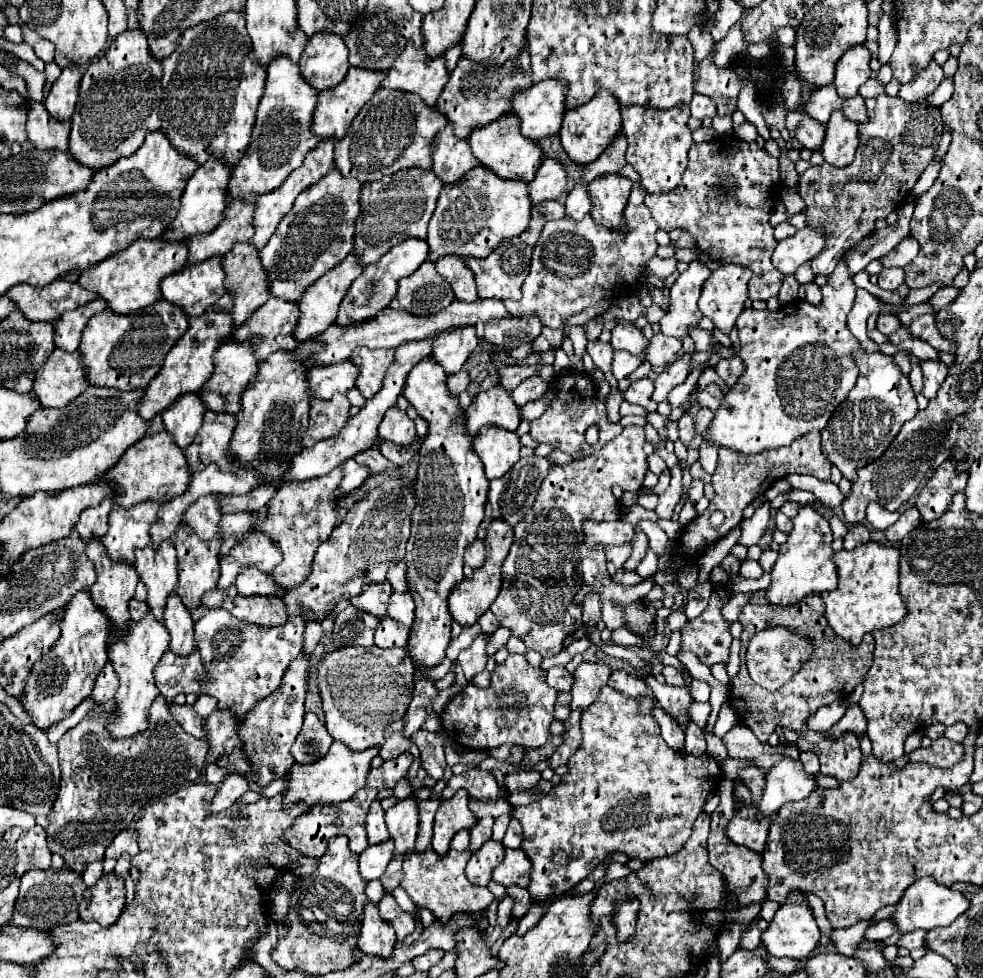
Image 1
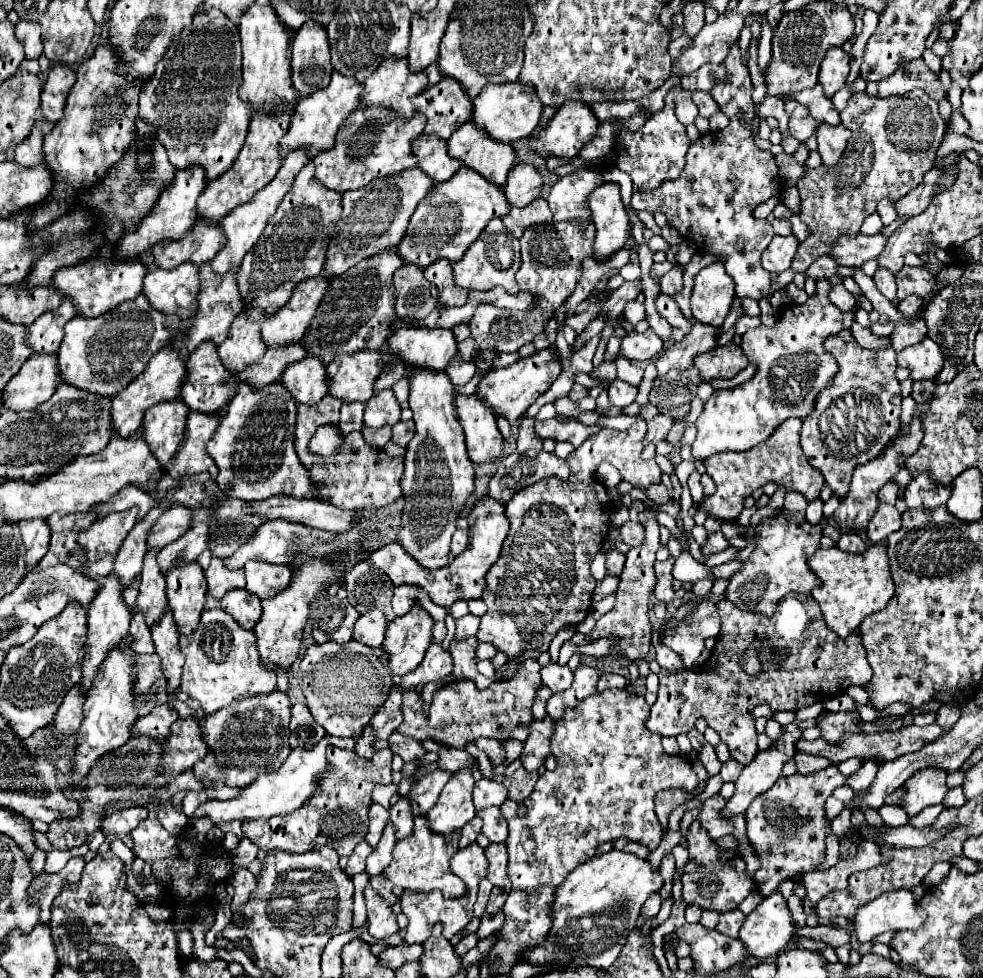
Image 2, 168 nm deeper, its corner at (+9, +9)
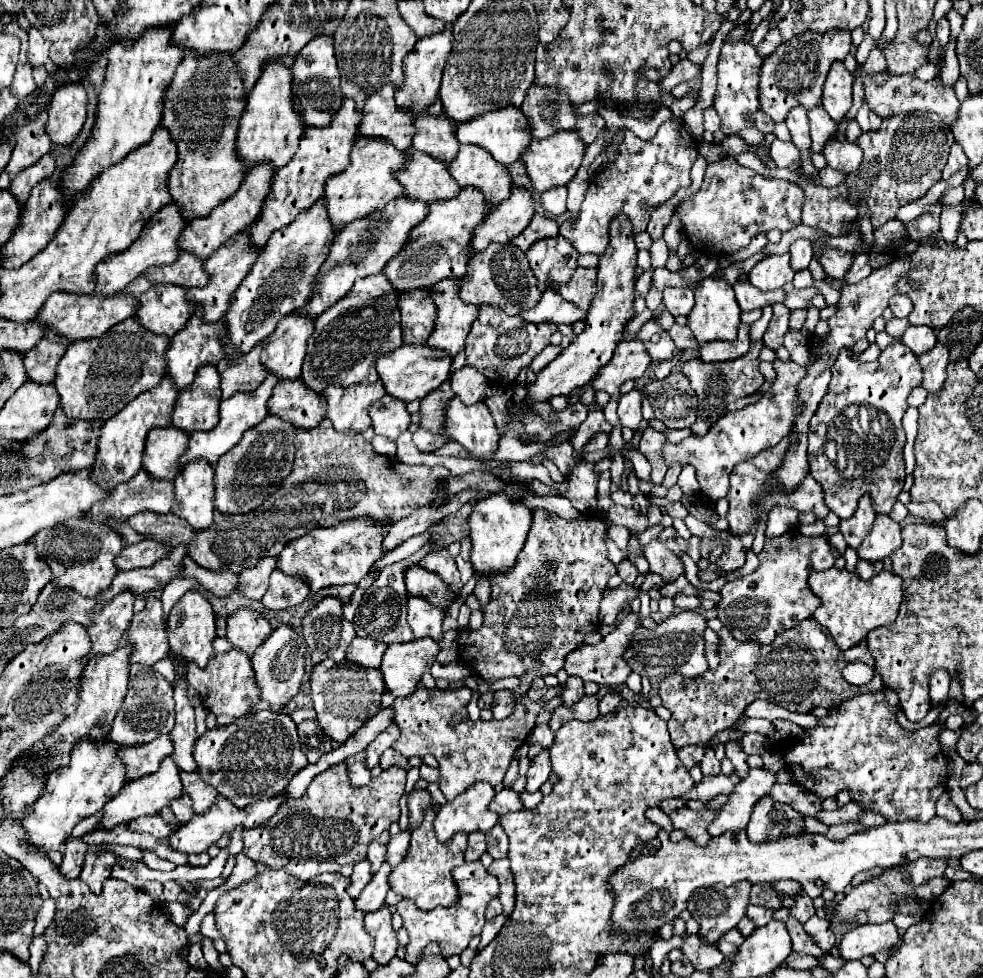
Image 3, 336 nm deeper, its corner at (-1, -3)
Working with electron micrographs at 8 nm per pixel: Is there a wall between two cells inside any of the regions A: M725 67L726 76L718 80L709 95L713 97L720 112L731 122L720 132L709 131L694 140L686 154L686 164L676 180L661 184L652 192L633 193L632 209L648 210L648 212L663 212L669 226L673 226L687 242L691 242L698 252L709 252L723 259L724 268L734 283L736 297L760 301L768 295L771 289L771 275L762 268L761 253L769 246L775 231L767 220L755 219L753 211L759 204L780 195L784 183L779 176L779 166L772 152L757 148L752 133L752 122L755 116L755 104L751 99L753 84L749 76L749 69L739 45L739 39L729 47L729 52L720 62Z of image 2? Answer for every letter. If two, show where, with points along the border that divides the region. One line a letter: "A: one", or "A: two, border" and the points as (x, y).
A: one

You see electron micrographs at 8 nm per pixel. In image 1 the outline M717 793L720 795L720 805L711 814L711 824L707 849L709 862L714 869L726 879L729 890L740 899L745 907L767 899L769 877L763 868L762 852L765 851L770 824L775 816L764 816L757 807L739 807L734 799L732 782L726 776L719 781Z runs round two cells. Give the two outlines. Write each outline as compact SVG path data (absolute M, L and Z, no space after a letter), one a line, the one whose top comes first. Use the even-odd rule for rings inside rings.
M723 776L719 781L717 793L720 795L720 805L718 805L716 811L711 814L711 824L707 840L709 862L714 869L722 873L726 879L726 883L729 885L729 890L740 899L741 906L745 907L751 905L751 903L767 899L769 877L763 868L762 854L753 852L751 849L743 847L742 845L736 845L736 843L730 841L730 838L726 835L728 824L730 824L732 817L734 817L740 808L738 803L736 803L736 799L734 799L732 782L730 779L727 779L726 776Z
M757 807L739 808L726 828L726 835L736 845L742 845L753 852L765 851L770 824L775 816L764 816Z

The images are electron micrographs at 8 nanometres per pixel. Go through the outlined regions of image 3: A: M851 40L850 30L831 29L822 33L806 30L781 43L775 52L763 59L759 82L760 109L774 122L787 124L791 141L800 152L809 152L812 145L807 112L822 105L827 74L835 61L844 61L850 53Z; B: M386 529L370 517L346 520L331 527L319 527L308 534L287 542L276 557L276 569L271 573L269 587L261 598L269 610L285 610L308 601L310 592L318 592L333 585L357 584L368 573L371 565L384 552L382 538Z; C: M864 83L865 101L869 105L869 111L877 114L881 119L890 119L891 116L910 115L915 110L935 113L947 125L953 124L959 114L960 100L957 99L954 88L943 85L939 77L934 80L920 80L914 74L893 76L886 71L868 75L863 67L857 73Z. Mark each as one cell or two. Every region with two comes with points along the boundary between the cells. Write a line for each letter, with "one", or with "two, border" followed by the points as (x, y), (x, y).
A: two, border (807, 111), (801, 106), (795, 106), (784, 117), (784, 121)
B: two, border (276, 569), (289, 575), (298, 576), (312, 591)
C: one

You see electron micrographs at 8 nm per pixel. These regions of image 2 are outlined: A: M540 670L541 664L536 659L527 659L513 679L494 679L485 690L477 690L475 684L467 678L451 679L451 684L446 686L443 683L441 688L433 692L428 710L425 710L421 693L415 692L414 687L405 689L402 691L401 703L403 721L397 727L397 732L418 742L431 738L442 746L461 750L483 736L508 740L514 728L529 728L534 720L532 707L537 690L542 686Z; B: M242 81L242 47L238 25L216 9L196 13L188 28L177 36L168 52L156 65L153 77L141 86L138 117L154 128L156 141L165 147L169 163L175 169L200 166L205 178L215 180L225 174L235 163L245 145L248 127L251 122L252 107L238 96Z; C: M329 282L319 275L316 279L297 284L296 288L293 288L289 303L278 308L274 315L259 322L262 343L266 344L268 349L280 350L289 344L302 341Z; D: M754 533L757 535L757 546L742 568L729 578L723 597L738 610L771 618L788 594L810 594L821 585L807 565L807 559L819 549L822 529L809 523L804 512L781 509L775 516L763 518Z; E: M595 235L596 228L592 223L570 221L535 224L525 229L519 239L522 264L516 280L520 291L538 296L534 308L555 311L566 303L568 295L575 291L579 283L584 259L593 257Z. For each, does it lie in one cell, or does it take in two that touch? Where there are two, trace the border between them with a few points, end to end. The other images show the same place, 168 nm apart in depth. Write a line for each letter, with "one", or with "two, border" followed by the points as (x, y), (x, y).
A: one
B: one
C: one
D: one
E: one

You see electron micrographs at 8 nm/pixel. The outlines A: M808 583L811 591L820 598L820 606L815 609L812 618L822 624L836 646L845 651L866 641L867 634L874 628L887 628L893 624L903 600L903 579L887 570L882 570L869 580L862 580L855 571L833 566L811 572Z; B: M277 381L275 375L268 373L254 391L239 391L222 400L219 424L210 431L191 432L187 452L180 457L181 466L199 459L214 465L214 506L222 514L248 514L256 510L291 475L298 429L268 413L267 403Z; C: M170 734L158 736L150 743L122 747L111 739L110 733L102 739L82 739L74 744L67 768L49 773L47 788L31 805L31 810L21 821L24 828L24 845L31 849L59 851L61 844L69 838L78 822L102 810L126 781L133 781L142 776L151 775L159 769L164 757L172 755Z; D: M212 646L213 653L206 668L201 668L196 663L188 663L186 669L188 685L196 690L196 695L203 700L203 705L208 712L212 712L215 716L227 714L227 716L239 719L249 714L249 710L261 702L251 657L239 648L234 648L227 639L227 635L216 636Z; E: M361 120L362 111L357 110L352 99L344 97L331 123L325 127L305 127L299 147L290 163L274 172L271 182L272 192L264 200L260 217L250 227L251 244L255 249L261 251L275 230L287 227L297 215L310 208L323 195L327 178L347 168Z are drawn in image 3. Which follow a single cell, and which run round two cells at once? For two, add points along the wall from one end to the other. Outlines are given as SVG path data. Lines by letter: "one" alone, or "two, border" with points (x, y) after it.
A: one
B: two, border (269, 414), (255, 425), (249, 427), (230, 450), (213, 464)
C: two, border (121, 746), (118, 750), (118, 756), (123, 762), (126, 780)
D: one
E: one

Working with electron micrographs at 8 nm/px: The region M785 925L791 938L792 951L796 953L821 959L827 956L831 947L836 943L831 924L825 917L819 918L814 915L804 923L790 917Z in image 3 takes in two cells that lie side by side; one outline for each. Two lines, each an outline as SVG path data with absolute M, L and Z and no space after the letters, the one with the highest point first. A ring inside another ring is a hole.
M814 915L812 918L809 918L807 922L804 922L804 930L824 952L829 952L836 943L831 924L825 917L819 918L819 916Z
M790 917L785 922L787 931L789 931L789 937L792 942L792 951L800 954L811 955L814 958L824 958L828 952L824 952L823 949L819 948L815 941L807 935L804 930L804 923L799 922L796 918Z

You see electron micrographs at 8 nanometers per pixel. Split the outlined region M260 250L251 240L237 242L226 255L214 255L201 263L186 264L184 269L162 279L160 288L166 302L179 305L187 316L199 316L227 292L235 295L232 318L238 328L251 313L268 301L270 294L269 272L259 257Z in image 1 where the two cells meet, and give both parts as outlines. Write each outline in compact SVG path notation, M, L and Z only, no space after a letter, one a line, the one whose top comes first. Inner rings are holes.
M248 240L235 243L229 253L222 256L222 267L225 272L227 292L235 295L232 318L234 318L234 323L237 328L241 326L243 322L246 322L246 318L250 316L255 309L264 305L269 297L271 297L269 272L267 272L263 266L259 254L260 250L255 248L251 240Z
M214 255L201 263L186 264L186 267L181 271L176 271L176 273L164 277L160 288L166 302L182 307L188 317L199 316L211 305L216 304L222 295L227 293L225 279L222 256Z

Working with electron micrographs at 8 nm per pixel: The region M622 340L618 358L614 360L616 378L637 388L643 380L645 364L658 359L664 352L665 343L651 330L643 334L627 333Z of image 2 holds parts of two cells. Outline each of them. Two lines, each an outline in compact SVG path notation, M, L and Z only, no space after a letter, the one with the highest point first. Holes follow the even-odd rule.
M651 330L643 334L634 331L627 333L622 340L618 358L634 361L634 363L653 362L664 352L665 343Z
M622 358L615 359L614 363L617 366L617 379L630 384L630 386L639 387L643 380L645 364L634 363L634 361Z

